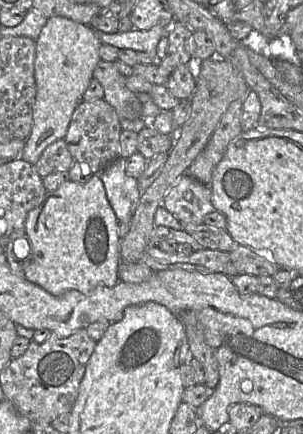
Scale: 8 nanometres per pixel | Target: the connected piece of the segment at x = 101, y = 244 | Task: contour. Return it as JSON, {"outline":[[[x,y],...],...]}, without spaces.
{"outline":[[[99,174],[84,183],[66,181],[54,191],[47,191],[43,201],[27,214],[24,223],[26,238],[30,241],[30,255],[21,260],[24,278],[59,296],[69,290],[89,293],[98,286],[113,287],[119,281],[120,241],[118,218],[107,198],[106,189]]]}

